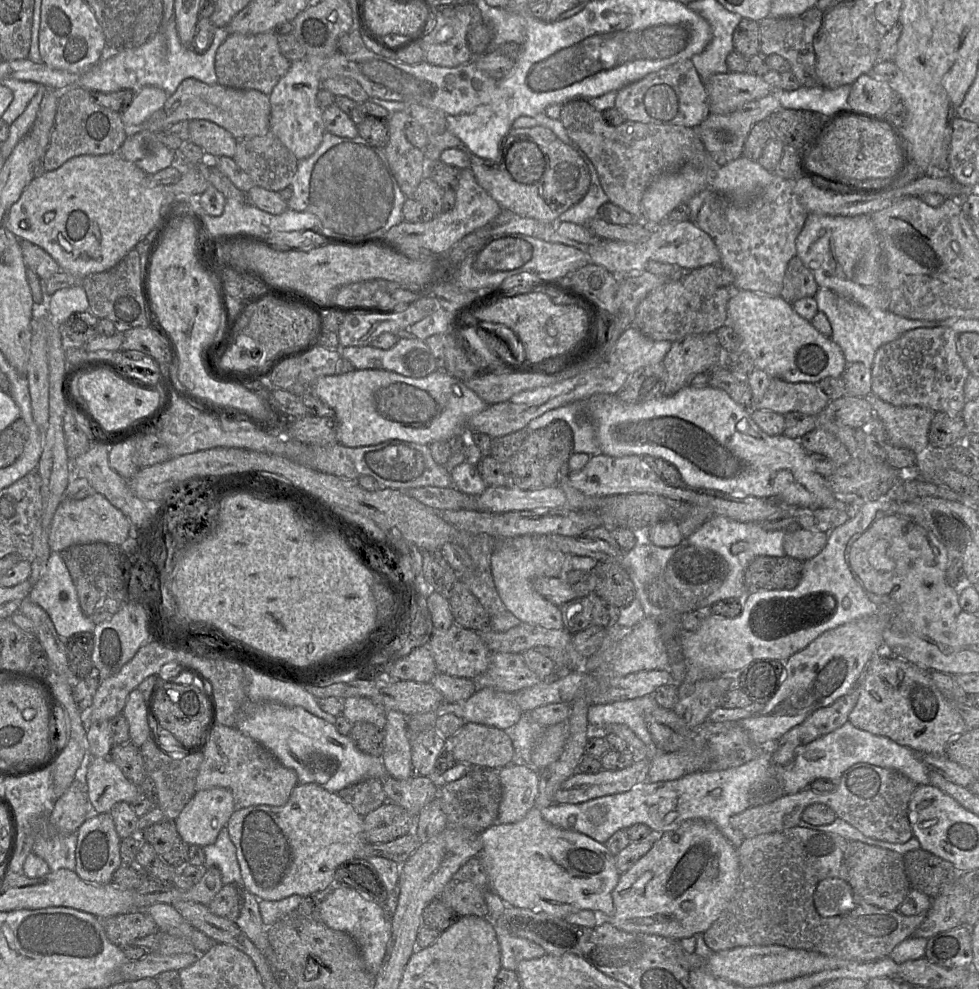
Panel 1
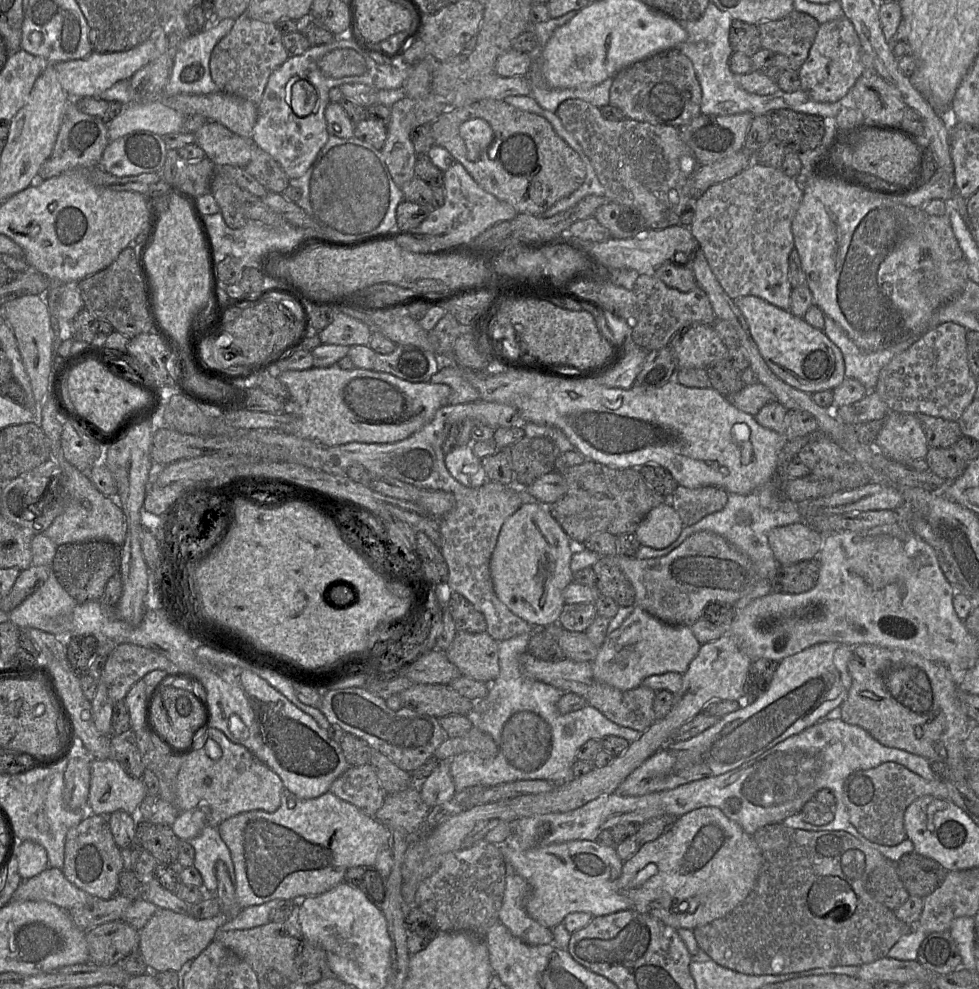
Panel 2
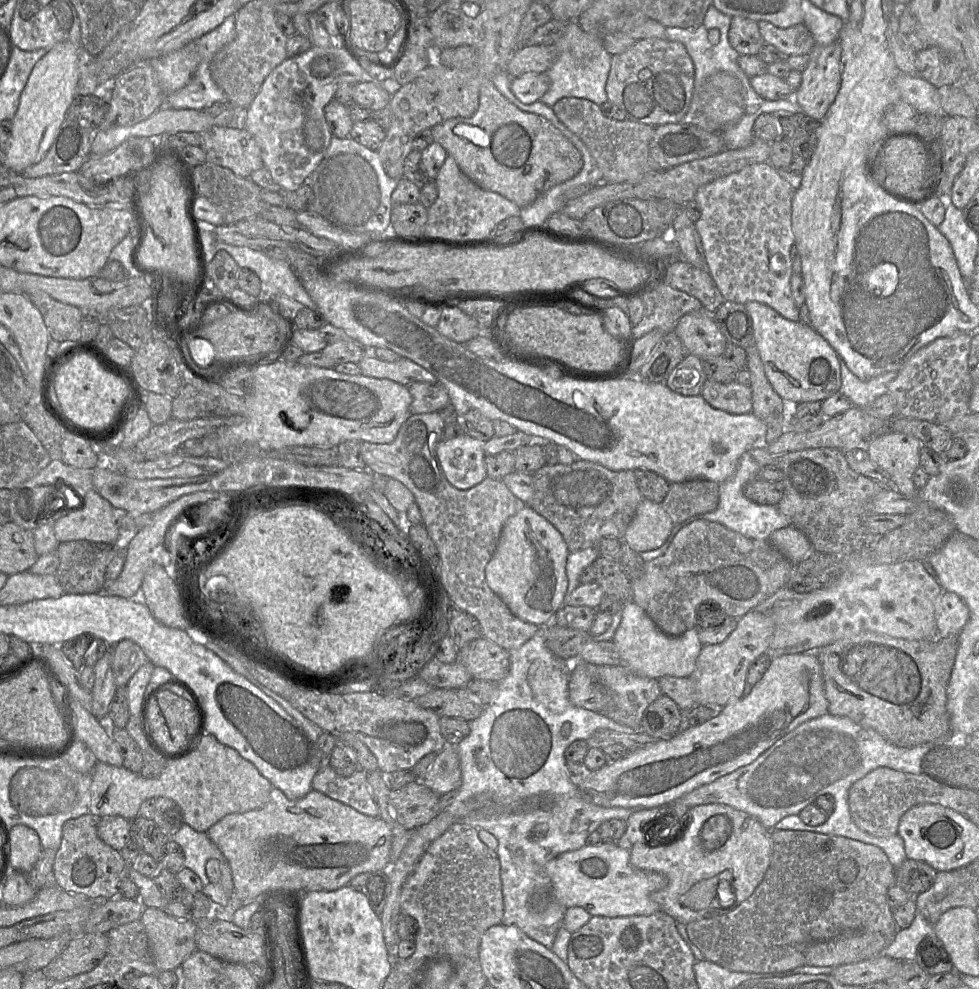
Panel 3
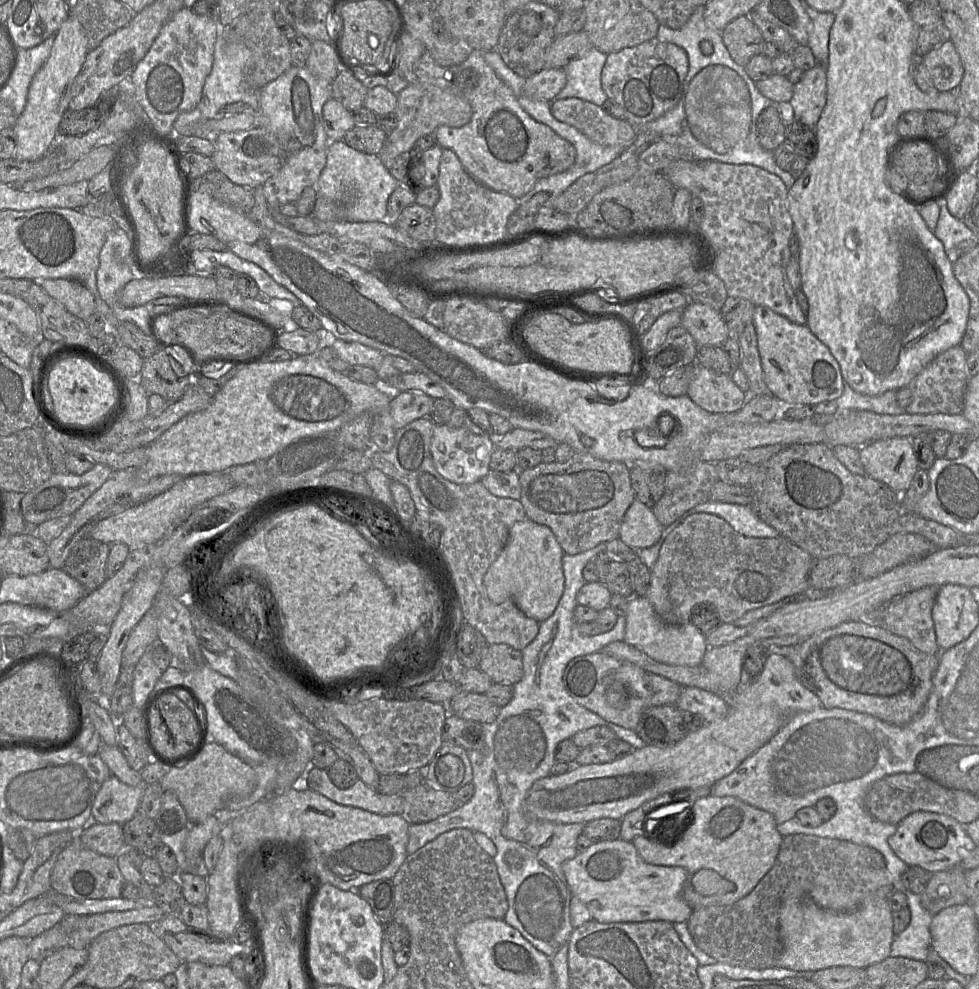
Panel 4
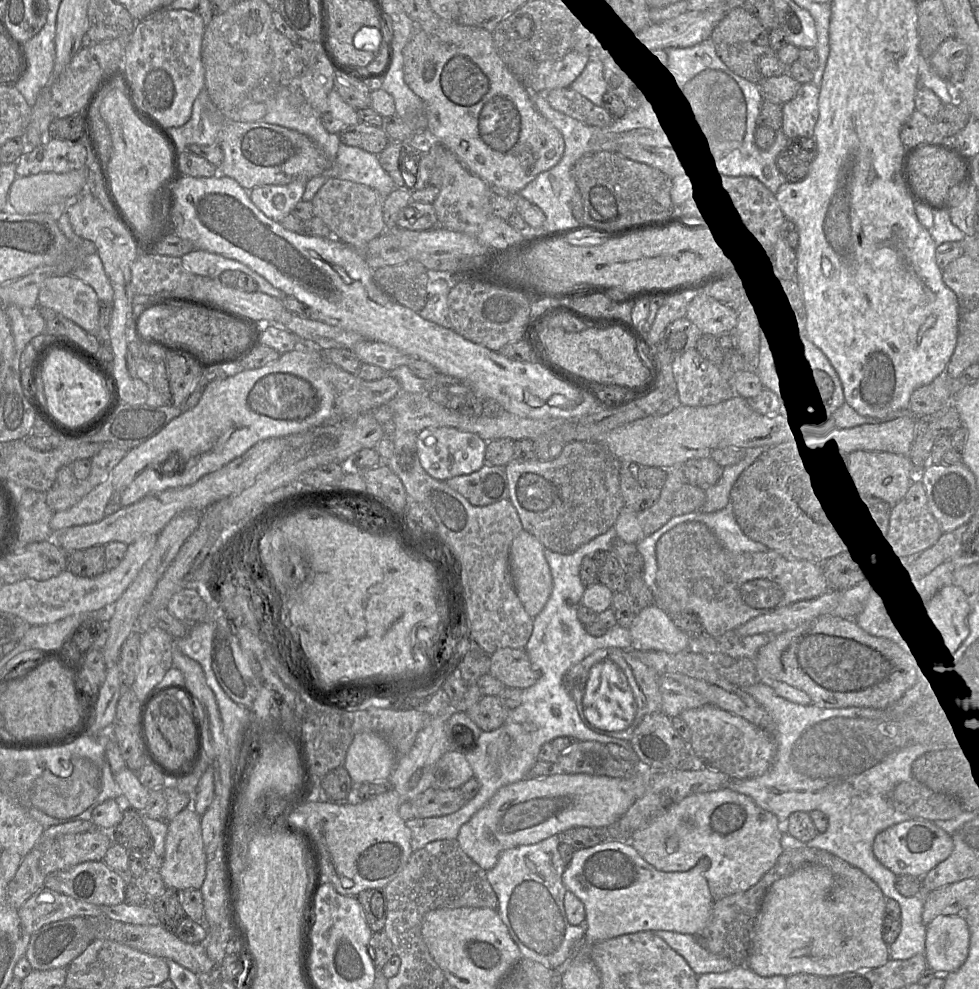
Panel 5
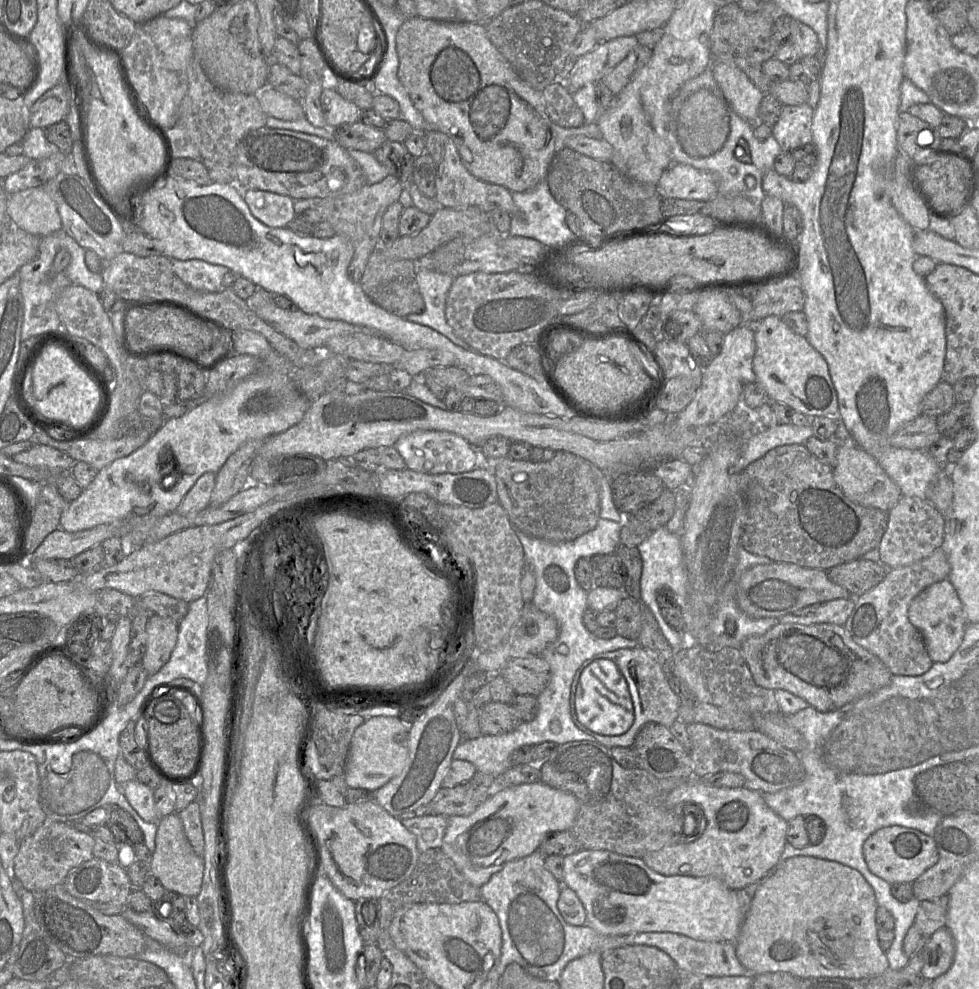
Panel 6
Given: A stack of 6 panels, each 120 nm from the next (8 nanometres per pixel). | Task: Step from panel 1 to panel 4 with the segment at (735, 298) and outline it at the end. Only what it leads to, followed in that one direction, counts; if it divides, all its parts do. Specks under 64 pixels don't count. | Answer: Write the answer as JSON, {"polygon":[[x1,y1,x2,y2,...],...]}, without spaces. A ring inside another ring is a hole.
{"polygon":[[755,305,753,323,764,382,770,391,769,394,782,403,782,409,786,407,786,404,816,405,837,400,842,395,844,380,840,366,829,348,810,331,807,325,795,324,769,307,761,305]]}

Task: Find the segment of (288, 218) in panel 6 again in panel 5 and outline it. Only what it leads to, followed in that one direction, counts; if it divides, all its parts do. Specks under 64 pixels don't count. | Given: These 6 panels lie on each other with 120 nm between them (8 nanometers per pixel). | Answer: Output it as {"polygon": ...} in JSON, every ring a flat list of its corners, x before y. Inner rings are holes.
{"polygon":[[295,180,285,185,265,185,248,191,251,201,268,218,280,223,301,201,308,180]]}

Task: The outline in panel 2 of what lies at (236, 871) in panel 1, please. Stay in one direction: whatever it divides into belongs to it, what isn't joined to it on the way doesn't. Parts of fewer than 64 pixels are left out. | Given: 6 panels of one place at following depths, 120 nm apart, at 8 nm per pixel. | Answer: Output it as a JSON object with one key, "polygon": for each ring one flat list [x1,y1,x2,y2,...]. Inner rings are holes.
{"polygon":[[206,826,200,835,188,841,195,849,193,866,203,878,203,888,206,892,216,892,217,878,215,864,223,861,233,885,236,884,236,874,228,846,222,840,218,826]]}

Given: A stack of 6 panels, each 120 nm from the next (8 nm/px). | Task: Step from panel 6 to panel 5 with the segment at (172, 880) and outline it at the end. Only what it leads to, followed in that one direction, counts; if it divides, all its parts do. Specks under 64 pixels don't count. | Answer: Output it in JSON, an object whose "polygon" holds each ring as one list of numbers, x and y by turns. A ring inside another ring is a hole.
{"polygon":[[187,807,168,821,163,864,158,870,167,888,178,891,200,889,206,876,206,853,204,851,201,816]]}

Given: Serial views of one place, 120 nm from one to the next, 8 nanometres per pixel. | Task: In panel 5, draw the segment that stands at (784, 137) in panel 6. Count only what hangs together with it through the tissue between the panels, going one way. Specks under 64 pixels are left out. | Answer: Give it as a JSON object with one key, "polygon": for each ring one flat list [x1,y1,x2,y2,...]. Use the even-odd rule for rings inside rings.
{"polygon":[[812,82,802,84,796,97,782,105,781,130,789,139,813,138,819,117,820,87]]}

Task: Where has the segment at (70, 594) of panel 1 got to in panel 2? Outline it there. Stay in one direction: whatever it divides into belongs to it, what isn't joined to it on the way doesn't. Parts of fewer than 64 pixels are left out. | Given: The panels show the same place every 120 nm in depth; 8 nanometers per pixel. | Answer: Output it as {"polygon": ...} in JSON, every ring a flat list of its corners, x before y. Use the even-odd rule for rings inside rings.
{"polygon":[[50,566,46,582,9,612,9,620,21,630,37,628,57,637,83,636,71,634,71,614,77,604,58,582]]}

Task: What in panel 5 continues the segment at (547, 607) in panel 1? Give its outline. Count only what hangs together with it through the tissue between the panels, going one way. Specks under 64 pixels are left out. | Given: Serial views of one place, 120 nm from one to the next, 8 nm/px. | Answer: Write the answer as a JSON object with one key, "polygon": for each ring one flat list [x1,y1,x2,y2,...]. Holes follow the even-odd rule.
{"polygon":[[521,530,513,539,509,552,509,565,514,588,527,614,534,618,540,613,553,588,550,567,544,555,545,547,532,534]]}

